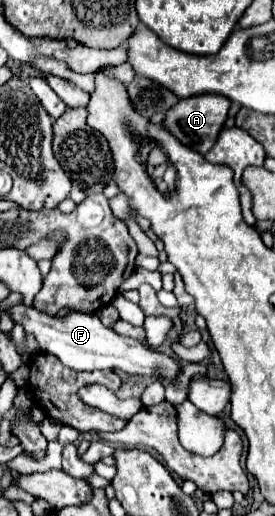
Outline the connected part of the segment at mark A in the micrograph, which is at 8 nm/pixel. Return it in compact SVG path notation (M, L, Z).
M214 93L180 99L172 109L168 109L166 119L164 119L164 127L174 137L178 137L184 145L206 155L212 149L212 143L218 139L218 133L220 133L220 129L222 129L226 117L228 117L228 107L230 107L228 97L220 97L220 95L214 95Z

